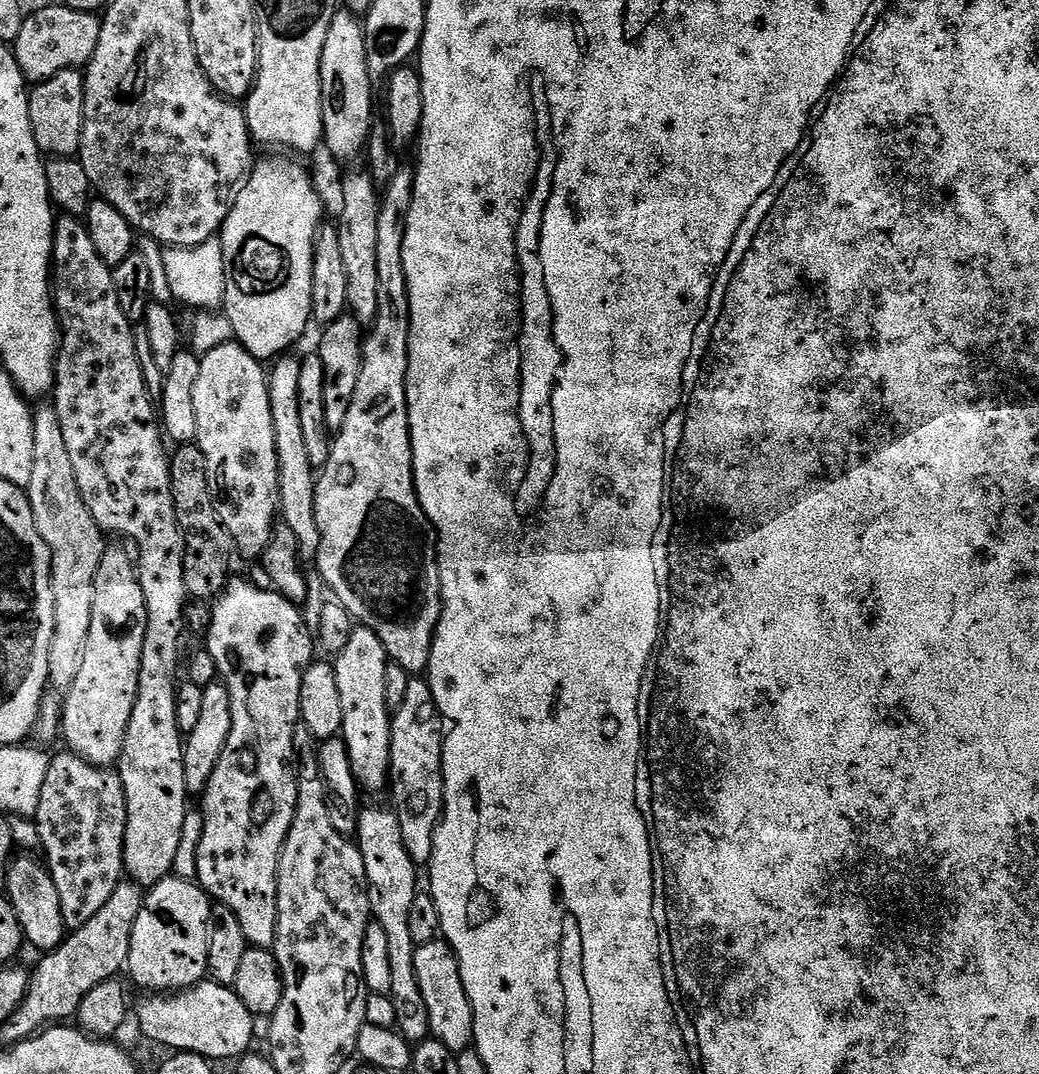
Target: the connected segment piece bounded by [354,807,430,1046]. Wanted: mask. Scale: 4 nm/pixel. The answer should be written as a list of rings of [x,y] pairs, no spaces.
[[[365,807],[360,813],[354,840],[366,866],[368,901],[372,907],[371,919],[378,926],[382,926],[386,934],[386,951],[390,954],[390,990],[394,1002],[395,1029],[407,1038],[409,1044],[415,1046],[430,1036],[430,1016],[426,1014],[422,988],[418,986],[418,976],[414,974],[414,954],[418,945],[411,938],[409,929],[410,906],[418,893],[418,865],[412,861],[410,854],[406,854],[406,846],[402,842],[402,826],[391,807]]]

